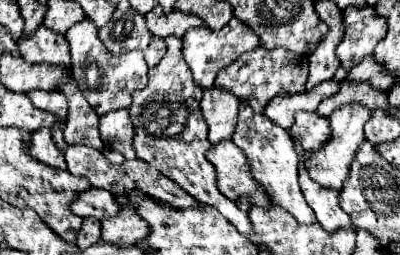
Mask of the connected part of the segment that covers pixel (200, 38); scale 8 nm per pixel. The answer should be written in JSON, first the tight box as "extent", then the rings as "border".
{"extent":[183,19,259,89],"border":[[[231,19],[227,27],[219,29],[219,31],[213,31],[209,27],[195,27],[195,29],[189,29],[187,35],[183,37],[183,57],[193,73],[193,79],[199,87],[203,89],[209,89],[213,87],[215,83],[215,75],[219,69],[231,65],[241,53],[245,51],[251,51],[251,49],[257,49],[259,47],[259,37],[245,25],[241,23],[239,19]]]}

